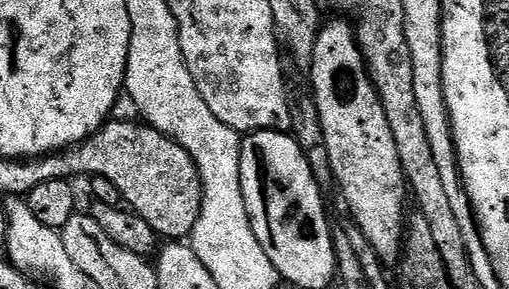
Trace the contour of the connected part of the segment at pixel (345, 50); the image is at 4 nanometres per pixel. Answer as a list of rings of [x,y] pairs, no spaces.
[[[348,20],[345,21],[333,21],[330,25],[328,22],[328,24],[322,28],[321,34],[317,36],[315,51],[313,52],[313,59],[311,62],[311,68],[313,68],[313,85],[311,84],[311,92],[319,107],[319,119],[323,123],[323,135],[327,135],[327,155],[331,155],[333,180],[339,186],[339,189],[341,185],[341,193],[345,196],[345,205],[349,208],[350,215],[353,216],[352,224],[356,226],[356,228],[361,229],[363,235],[367,235],[367,243],[371,243],[371,247],[375,247],[375,251],[379,255],[382,265],[393,267],[400,262],[403,252],[405,226],[407,224],[407,212],[405,213],[407,186],[405,183],[405,176],[401,170],[401,164],[399,163],[399,151],[395,151],[395,135],[391,135],[391,127],[387,123],[387,114],[383,111],[383,103],[379,99],[377,88],[373,86],[373,81],[369,77],[369,69],[365,66],[365,56],[362,55],[360,47],[357,46],[357,34],[354,26],[350,24]]]

